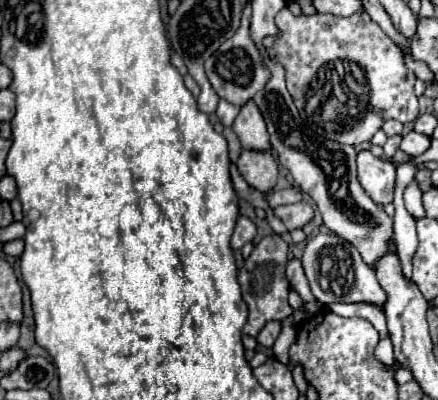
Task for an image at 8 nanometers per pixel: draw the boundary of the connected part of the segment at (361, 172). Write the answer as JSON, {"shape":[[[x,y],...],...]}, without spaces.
{"shape":[[[370,151],[358,153],[358,181],[376,205],[388,205],[394,201],[396,167],[380,161]]]}

